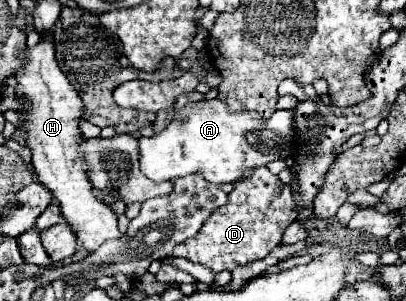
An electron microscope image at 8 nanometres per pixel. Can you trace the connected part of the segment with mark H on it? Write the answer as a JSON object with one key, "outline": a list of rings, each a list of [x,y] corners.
{"outline":[[[51,34],[39,40],[39,44],[31,50],[23,50],[23,58],[27,60],[27,66],[21,68],[17,76],[17,96],[25,96],[31,104],[25,110],[19,110],[19,114],[25,120],[25,126],[21,128],[21,134],[27,140],[27,146],[33,154],[33,168],[41,184],[45,184],[55,200],[61,206],[63,218],[73,228],[77,242],[83,250],[89,254],[95,252],[103,242],[121,238],[121,232],[117,228],[117,214],[105,204],[99,202],[93,196],[93,186],[89,184],[85,164],[81,158],[81,152],[77,148],[79,140],[83,138],[77,120],[83,116],[83,104],[73,88],[73,84],[63,76],[53,50]]]}

